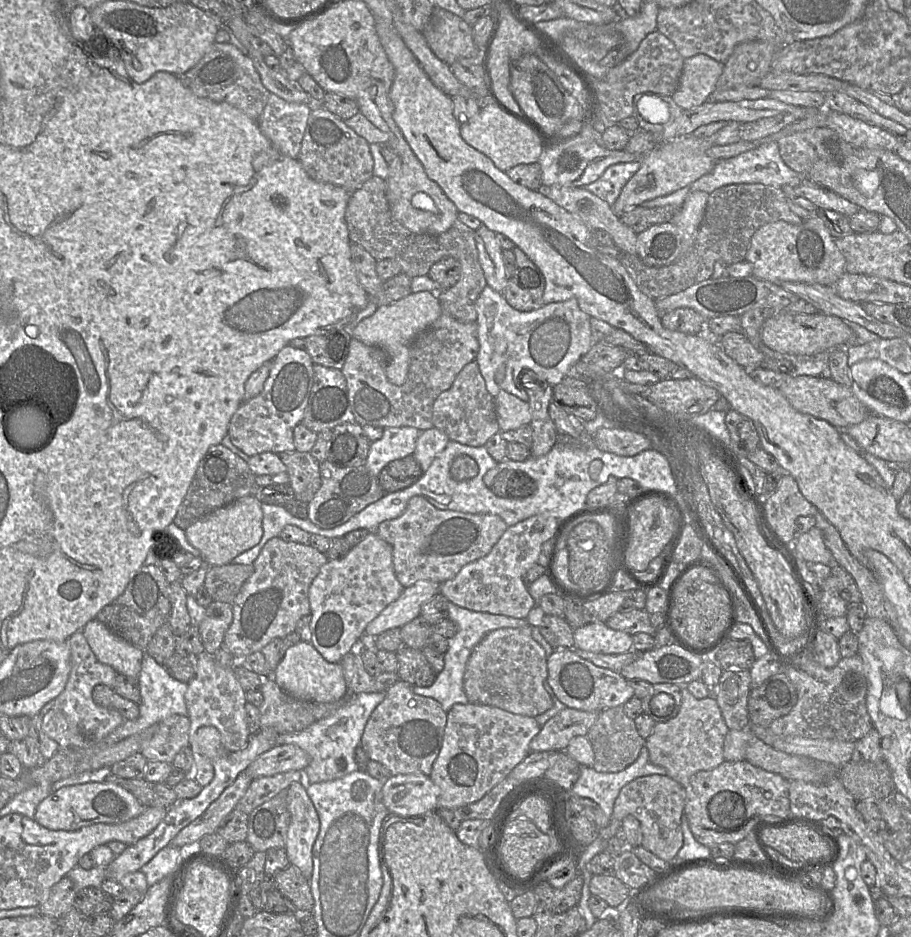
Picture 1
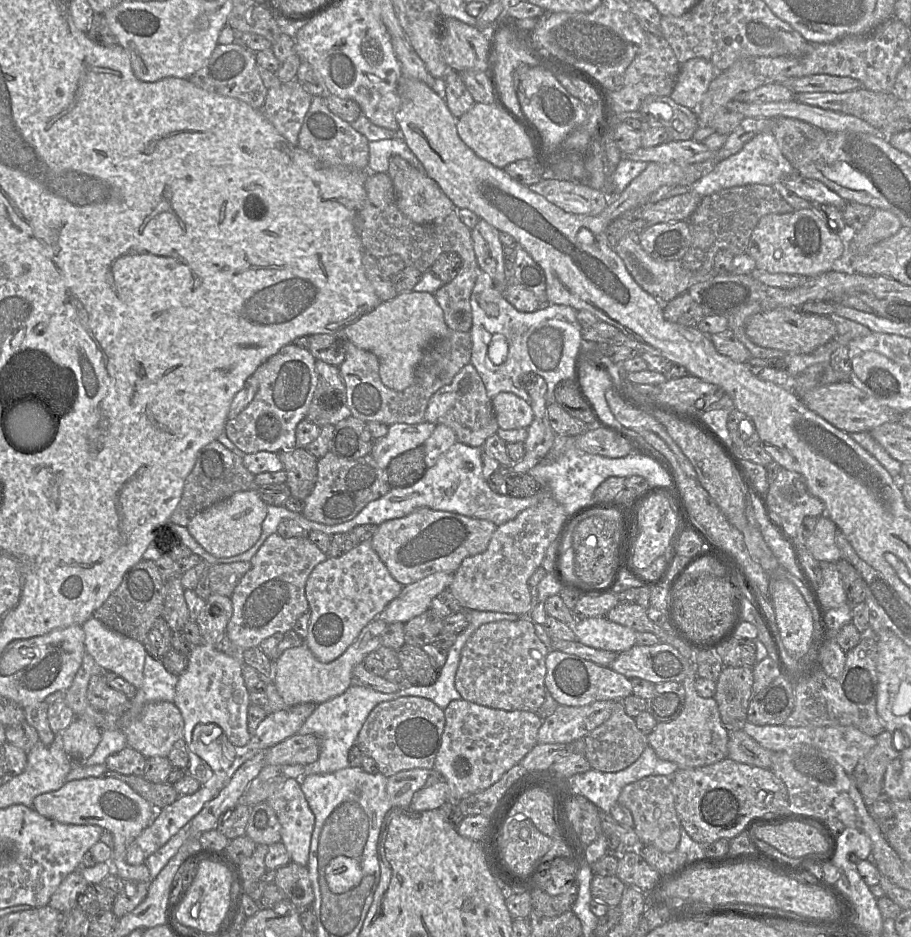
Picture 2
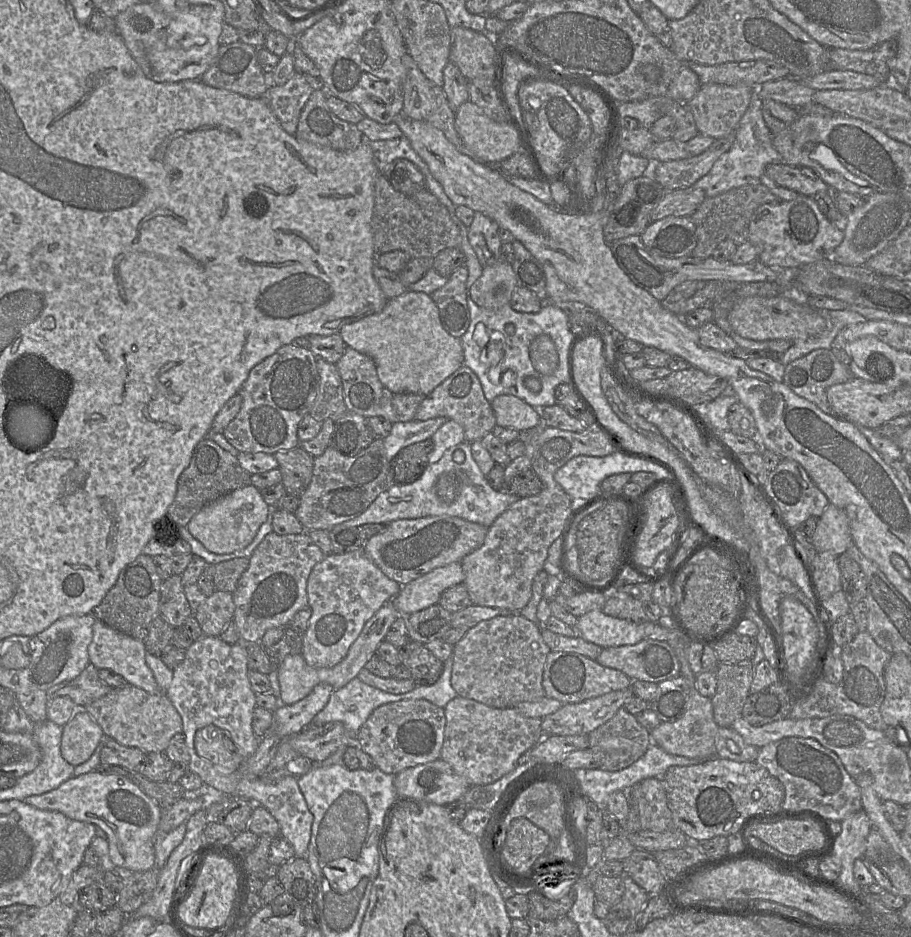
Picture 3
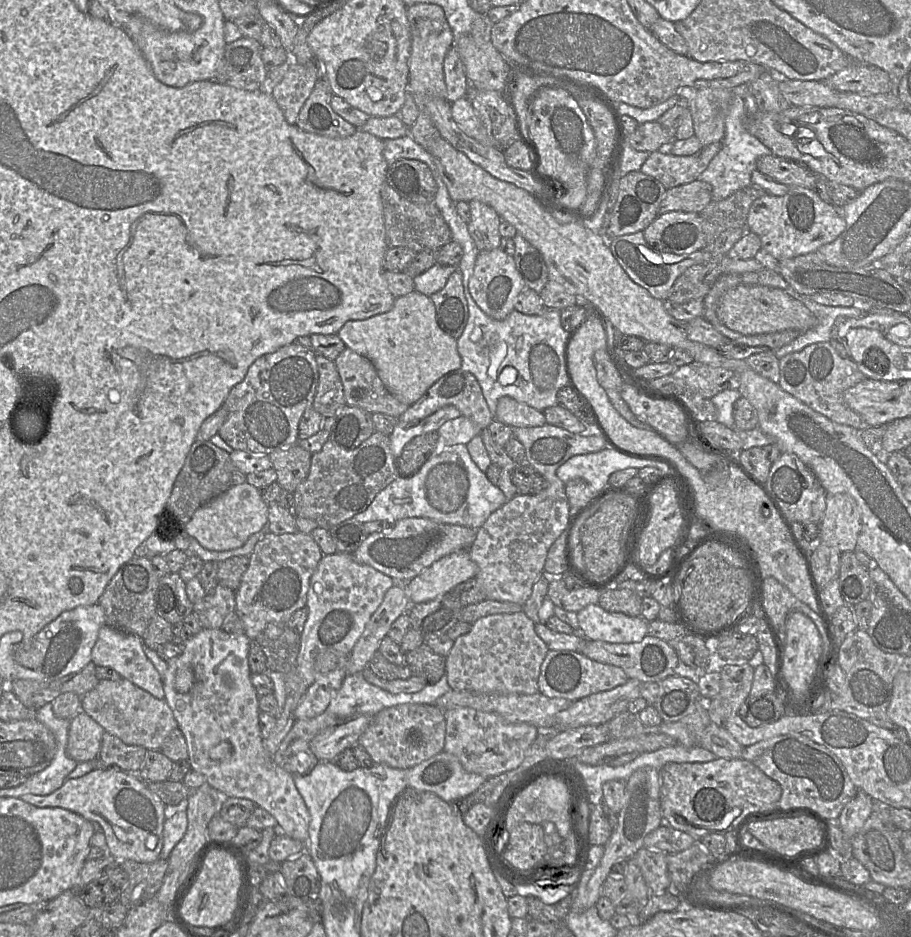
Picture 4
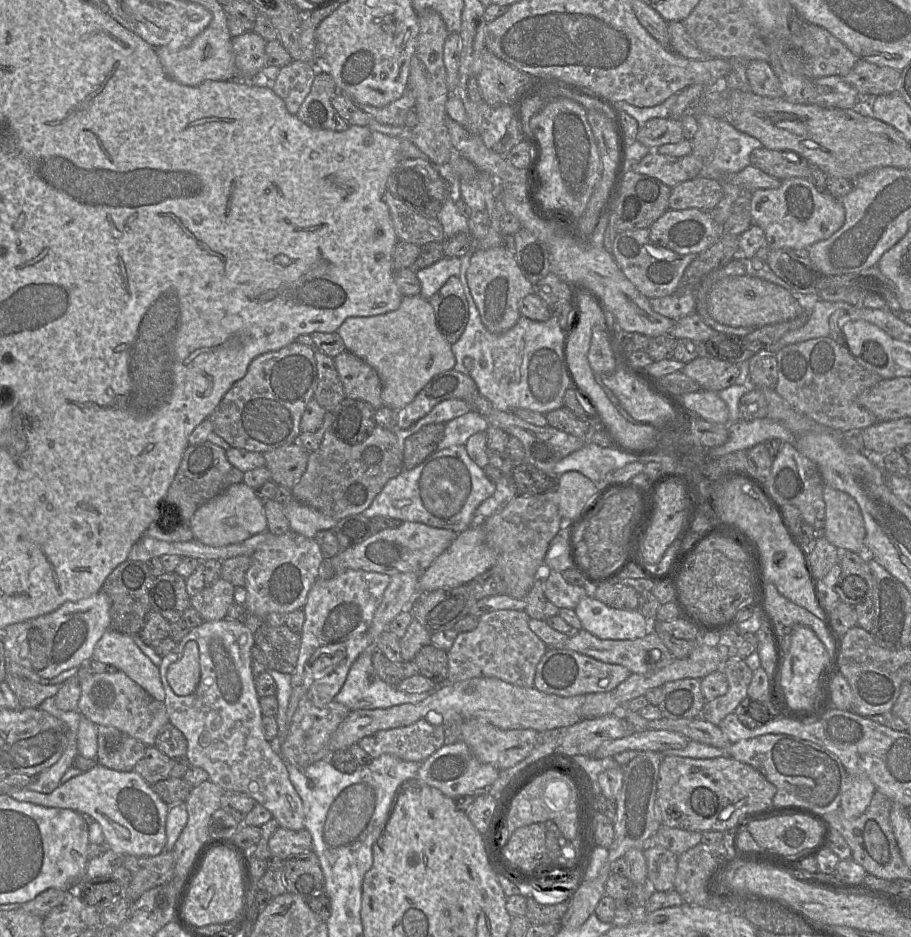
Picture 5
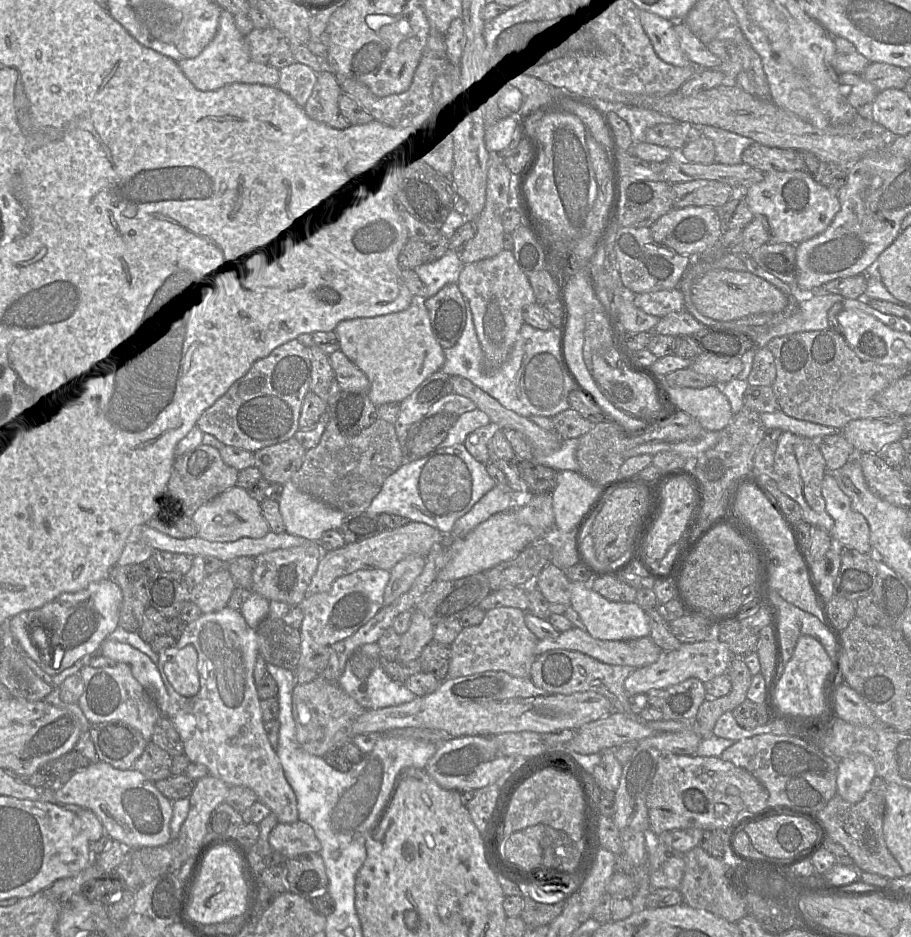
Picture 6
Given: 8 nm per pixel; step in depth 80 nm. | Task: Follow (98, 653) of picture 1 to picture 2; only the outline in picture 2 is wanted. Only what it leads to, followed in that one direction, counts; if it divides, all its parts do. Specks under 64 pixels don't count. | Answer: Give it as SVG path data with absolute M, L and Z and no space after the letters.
M93 617L81 626L85 634L85 650L95 662L140 689L146 657L143 643L110 630Z

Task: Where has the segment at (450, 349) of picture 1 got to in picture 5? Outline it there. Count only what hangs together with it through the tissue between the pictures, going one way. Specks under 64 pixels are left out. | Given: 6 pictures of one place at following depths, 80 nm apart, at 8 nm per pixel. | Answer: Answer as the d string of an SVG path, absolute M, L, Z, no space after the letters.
M349 351L333 359L347 398L368 402L375 409L383 406L382 382L370 365Z

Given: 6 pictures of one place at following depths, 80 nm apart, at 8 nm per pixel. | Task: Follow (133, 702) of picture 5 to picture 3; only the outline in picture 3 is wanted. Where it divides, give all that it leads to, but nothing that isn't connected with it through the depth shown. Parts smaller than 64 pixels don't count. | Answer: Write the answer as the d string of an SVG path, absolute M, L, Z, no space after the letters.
M130 684L113 688L102 698L87 705L85 710L101 727L105 737L145 753L164 753L173 736L183 732L181 716L165 693L149 694Z

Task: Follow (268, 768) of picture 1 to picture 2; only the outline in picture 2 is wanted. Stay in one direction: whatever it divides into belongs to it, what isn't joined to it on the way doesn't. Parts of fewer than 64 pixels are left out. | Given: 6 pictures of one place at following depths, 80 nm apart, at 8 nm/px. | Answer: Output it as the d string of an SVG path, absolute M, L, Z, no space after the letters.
M295 734L267 749L266 765L308 765L319 758L319 739L312 734Z

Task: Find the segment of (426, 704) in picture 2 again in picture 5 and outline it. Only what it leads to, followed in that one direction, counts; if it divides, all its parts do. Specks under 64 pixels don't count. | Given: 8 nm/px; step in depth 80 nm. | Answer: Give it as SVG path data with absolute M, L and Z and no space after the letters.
M421 719L409 726L378 731L358 744L373 759L389 754L404 761L423 762L447 742L447 728Z

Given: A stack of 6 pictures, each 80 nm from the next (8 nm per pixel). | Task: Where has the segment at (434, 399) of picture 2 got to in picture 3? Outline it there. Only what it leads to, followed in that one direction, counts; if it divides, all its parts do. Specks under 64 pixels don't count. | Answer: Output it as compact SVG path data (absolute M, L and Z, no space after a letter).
M464 365L424 398L414 420L425 421L436 417L445 417L461 425L464 430L464 442L468 443L481 441L486 434L492 432L496 425L492 405L485 398L477 375Z

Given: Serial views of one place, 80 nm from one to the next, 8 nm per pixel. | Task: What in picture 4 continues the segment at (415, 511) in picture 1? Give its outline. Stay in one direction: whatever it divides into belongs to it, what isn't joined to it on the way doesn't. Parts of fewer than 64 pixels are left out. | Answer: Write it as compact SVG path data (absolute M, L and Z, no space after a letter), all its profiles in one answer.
M413 517L395 522L390 528L370 534L352 553L354 560L369 565L395 582L407 583L440 558L456 551L468 550L477 530L461 525Z

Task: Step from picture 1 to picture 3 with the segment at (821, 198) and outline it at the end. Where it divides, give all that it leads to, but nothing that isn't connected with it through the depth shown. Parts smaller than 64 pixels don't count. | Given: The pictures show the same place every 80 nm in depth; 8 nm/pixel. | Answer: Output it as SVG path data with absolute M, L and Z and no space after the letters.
M785 163L769 164L765 168L765 174L780 186L809 197L820 191L832 189L808 167L796 167Z

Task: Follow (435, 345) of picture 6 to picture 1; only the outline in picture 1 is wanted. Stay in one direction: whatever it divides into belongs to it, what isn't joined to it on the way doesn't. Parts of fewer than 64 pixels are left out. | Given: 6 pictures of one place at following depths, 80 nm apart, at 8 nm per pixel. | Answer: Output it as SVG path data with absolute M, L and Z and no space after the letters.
M429 291L410 293L396 302L379 306L375 313L360 321L351 331L356 338L366 345L381 347L388 356L386 376L397 386L405 383L410 365L410 345L413 340L427 329L442 313L437 294Z

